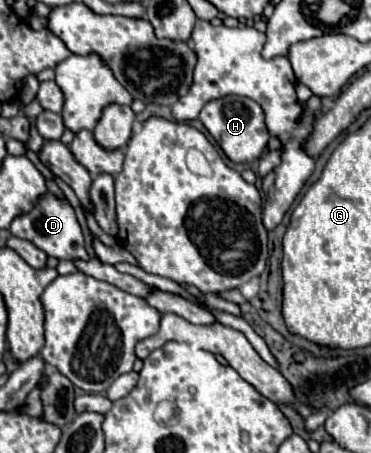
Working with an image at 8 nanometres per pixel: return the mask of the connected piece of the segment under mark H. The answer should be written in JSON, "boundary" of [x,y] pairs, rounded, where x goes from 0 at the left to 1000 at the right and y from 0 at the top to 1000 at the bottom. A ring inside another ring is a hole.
{"boundary":[[[606,212],[606,216],[590,216],[590,221],[569,221],[547,234],[536,265],[563,287],[563,296],[585,309],[585,318],[601,327],[606,344],[628,358],[682,358],[682,353],[704,349],[704,340],[720,322],[725,291],[714,283],[709,243],[677,216]]]}

